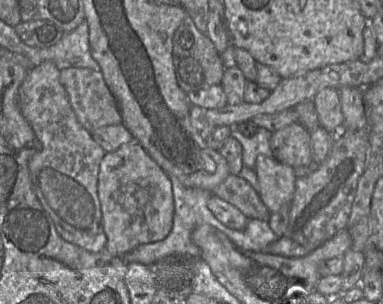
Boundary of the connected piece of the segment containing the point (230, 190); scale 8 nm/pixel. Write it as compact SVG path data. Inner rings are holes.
M230 174L212 194L235 206L247 218L269 220L271 213L258 192L239 175Z

